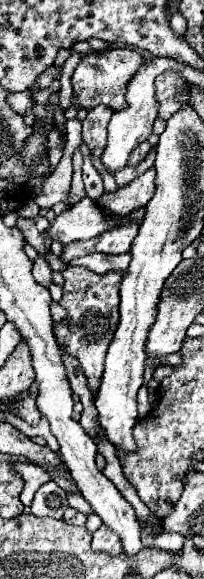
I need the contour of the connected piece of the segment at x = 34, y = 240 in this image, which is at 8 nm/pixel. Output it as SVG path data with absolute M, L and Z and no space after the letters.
M19 217L16 227L22 231L25 239L41 257L44 257L50 252L50 248L46 247L44 243L43 234L36 228L35 220Z

